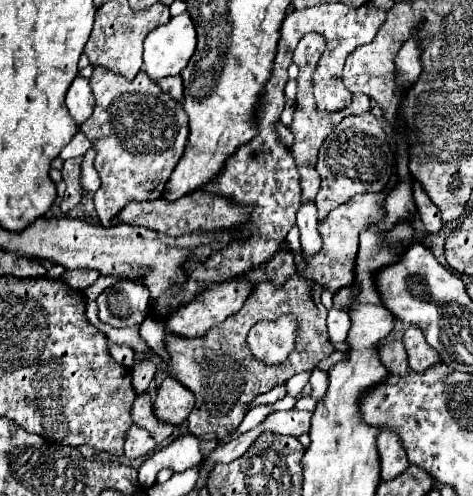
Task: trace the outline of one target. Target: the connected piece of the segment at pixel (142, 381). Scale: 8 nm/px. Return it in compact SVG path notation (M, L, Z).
M150 359L136 363L134 369L132 369L132 385L134 385L134 391L136 393L144 393L148 389L148 385L150 385L154 373L156 373L156 365Z

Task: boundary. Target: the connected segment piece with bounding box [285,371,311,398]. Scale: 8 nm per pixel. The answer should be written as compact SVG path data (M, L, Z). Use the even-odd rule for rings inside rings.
M302 372L291 377L286 383L287 394L297 397L303 390L304 386L309 382L311 372Z

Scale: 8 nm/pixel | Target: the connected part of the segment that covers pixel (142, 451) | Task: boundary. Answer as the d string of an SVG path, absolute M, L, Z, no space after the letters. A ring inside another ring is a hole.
M132 425L128 429L126 435L126 443L124 443L124 455L130 459L138 459L138 457L146 457L150 453L154 453L156 449L156 441L142 429Z

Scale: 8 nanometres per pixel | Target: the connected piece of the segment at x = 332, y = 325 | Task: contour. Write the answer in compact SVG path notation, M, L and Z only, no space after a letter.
M332 307L328 311L328 337L330 341L346 341L350 331L350 315L344 309Z

